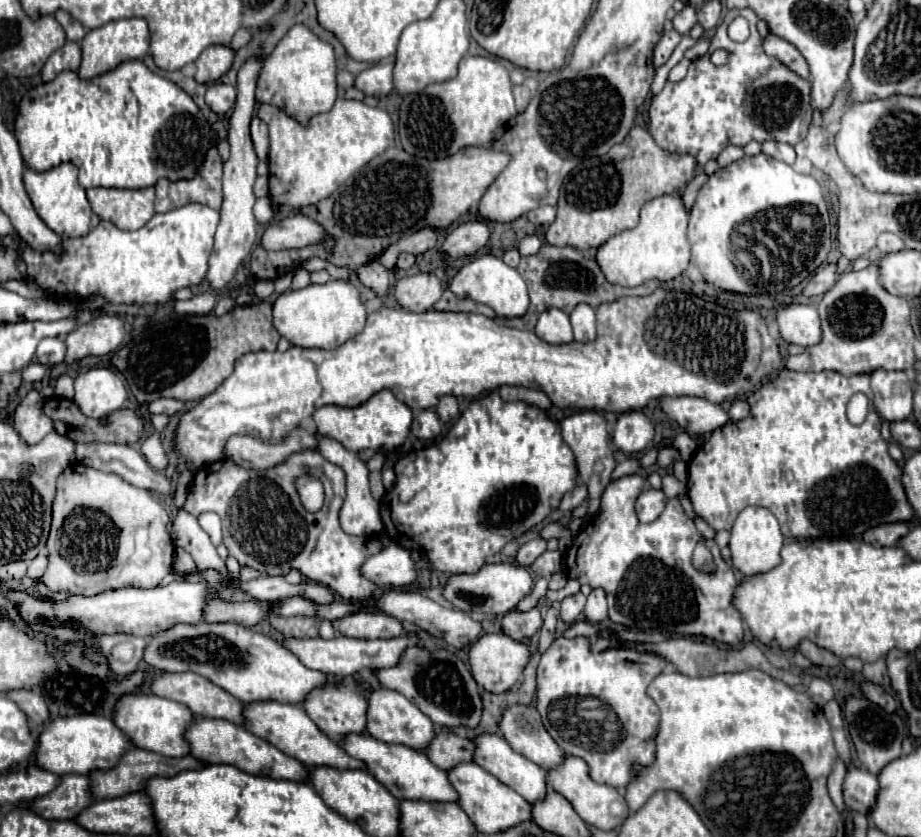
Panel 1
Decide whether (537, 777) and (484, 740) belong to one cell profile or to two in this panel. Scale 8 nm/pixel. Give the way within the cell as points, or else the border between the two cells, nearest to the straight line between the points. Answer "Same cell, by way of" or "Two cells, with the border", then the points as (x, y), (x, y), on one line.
Same cell, by way of (510, 759)

